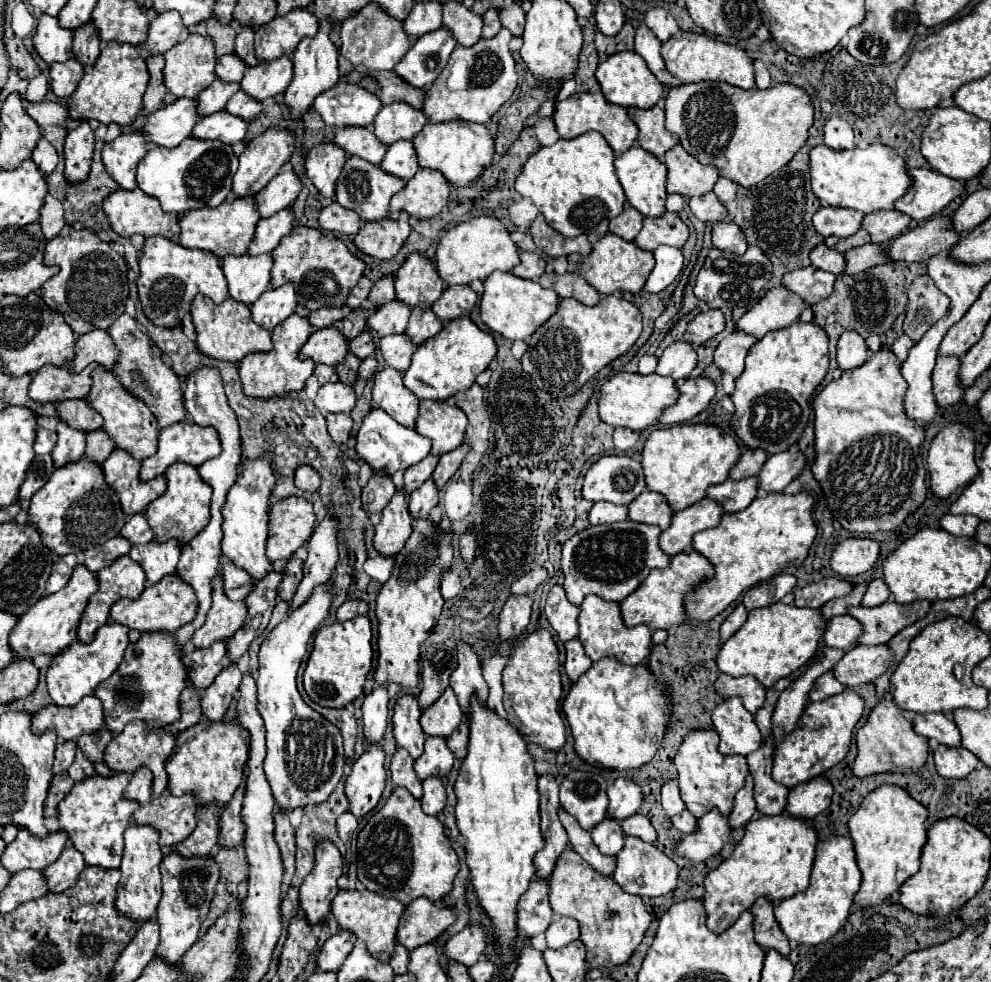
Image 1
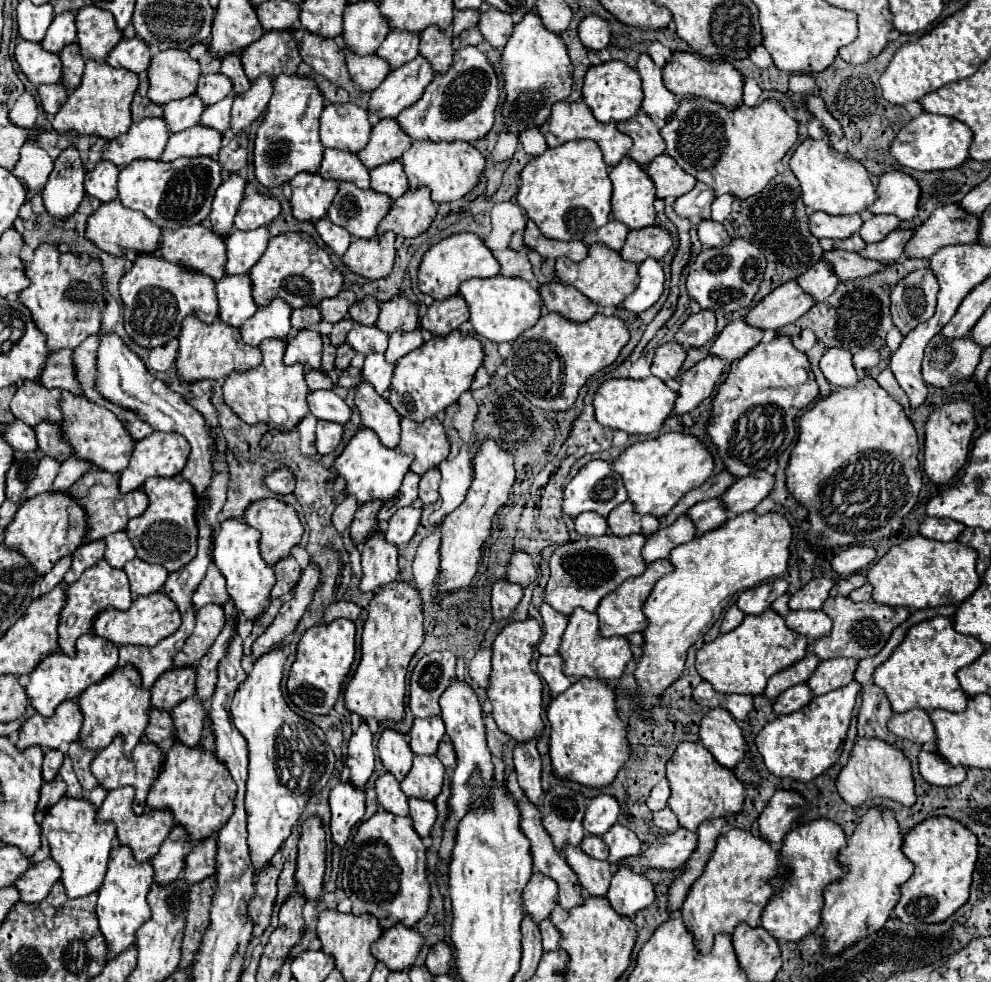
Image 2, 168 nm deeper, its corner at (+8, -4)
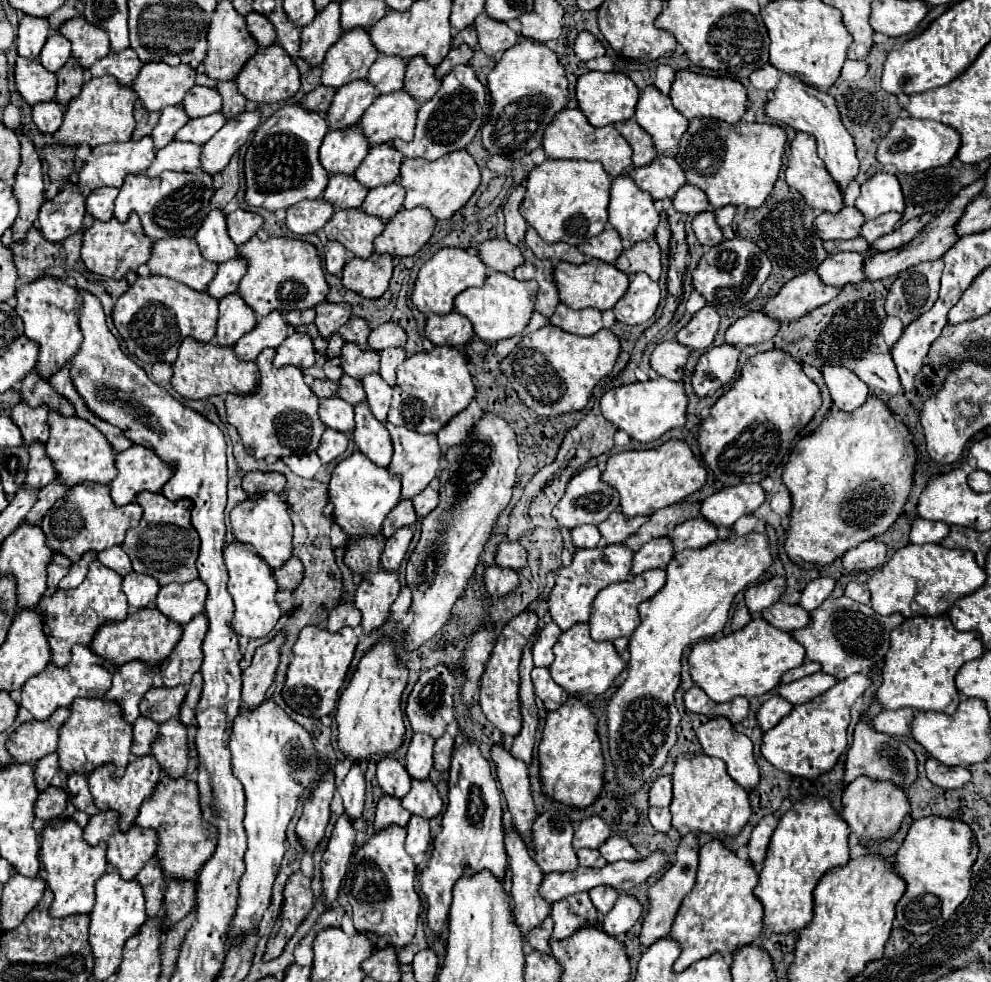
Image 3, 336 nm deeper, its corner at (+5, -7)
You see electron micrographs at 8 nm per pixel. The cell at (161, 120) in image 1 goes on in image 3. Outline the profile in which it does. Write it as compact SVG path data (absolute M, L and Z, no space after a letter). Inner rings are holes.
M144 137L140 141L124 141L124 143L108 143L108 145L98 145L92 149L90 157L86 159L84 167L78 173L78 181L82 185L82 191L94 191L102 185L112 185L120 187L122 177L128 173L142 173L150 167L152 159L156 157L156 147L152 143L152 137Z

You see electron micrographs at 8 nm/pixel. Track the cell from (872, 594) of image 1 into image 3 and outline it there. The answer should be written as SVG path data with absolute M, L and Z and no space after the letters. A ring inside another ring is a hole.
M848 583L844 589L846 597L858 601L858 603L870 603L870 591L868 585L860 585L860 583Z

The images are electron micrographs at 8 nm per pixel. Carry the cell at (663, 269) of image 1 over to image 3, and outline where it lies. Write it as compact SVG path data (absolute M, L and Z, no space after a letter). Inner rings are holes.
M644 273L632 277L628 293L614 305L616 321L626 325L638 325L648 321L660 303L660 287Z

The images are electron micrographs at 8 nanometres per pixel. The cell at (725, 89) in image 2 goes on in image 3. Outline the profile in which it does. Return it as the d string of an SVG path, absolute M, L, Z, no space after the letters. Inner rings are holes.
M680 69L674 77L670 99L674 107L688 119L694 117L714 117L722 119L726 123L738 123L742 115L746 113L746 87L740 81L728 79L728 77L716 77L716 75L702 75L692 73L688 69Z

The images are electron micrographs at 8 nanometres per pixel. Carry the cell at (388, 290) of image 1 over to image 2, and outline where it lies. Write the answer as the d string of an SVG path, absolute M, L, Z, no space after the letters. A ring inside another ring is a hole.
M365 298L353 304L353 308L349 308L349 318L363 326L373 326L377 316L379 316L379 304L373 298Z

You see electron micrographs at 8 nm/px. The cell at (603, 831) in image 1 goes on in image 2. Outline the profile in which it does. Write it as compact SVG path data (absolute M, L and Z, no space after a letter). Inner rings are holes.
M585 836L581 842L581 850L595 860L607 860L607 856L609 856L605 842L601 842L601 838L597 838L597 836Z

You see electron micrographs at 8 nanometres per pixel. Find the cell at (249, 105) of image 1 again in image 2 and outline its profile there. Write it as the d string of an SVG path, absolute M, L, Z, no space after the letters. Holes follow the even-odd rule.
M227 96L225 100L205 108L205 112L201 114L199 124L209 126L209 128L213 128L213 130L223 134L227 130L227 126L229 126L229 118L231 118L231 102L233 102L233 98Z

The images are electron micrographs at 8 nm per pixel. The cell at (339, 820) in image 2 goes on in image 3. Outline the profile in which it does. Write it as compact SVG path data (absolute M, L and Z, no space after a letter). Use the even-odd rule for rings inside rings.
M342 813L334 825L332 837L330 837L324 857L322 857L322 881L324 881L322 897L326 901L326 907L330 907L330 903L338 895L340 881L346 873L350 855L354 851L354 839L356 839L354 821Z

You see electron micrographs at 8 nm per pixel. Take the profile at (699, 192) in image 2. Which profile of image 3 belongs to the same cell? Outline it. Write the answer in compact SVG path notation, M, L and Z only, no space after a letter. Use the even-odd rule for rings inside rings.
M684 185L676 197L672 199L674 203L674 209L680 211L680 213L690 213L690 215L698 215L698 213L704 213L710 209L710 203L704 195L704 191L700 191L698 187L692 187L692 185Z

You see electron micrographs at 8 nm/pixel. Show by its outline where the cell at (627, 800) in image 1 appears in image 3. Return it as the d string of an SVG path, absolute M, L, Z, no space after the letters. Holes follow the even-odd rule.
M592 815L580 823L580 827L574 833L572 843L576 849L582 849L582 847L598 849L610 835L612 835L612 831L610 831L608 823L600 815Z

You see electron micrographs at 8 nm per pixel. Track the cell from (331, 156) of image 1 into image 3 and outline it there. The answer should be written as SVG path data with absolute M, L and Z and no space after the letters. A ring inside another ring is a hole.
M306 199L288 207L286 225L290 231L298 235L314 233L316 229L324 227L330 221L332 213L334 213L334 207L330 203L324 203L324 199L314 199L314 201Z

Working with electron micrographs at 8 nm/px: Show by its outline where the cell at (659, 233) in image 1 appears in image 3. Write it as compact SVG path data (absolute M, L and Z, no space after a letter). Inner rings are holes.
M648 239L648 241L640 241L628 249L622 251L622 255L616 261L616 267L628 275L634 273L648 273L654 281L660 279L660 271L662 271L662 261L660 261L660 245L656 243L656 239Z

